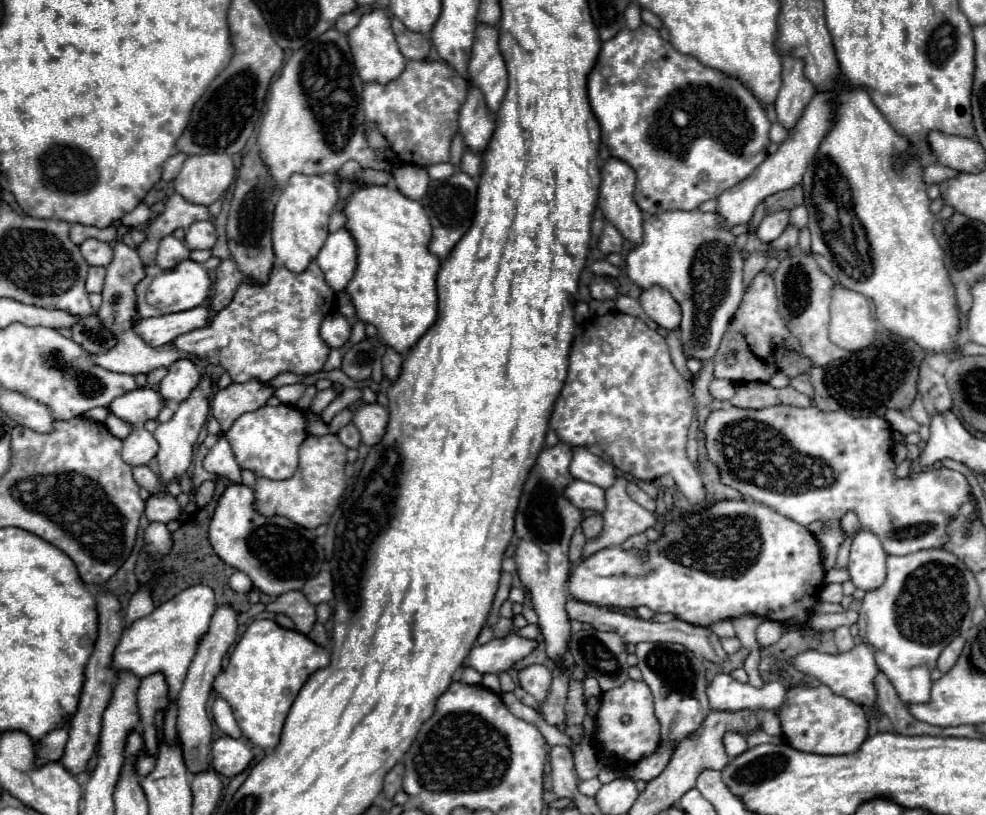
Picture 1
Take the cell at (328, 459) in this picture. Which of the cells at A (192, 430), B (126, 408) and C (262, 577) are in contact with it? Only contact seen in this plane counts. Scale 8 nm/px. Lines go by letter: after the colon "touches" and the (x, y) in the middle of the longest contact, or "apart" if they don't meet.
A: apart
B: apart
C: touches (277, 515)

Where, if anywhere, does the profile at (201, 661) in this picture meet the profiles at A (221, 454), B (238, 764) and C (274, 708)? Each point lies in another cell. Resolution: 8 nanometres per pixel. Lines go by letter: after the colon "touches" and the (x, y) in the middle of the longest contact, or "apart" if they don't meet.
A: apart
B: touches (210, 754)
C: touches (214, 679)

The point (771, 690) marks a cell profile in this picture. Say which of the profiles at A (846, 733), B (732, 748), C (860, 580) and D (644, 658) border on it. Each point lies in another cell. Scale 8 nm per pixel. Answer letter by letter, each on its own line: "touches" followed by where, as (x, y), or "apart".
A: touches (785, 702)
B: apart
C: apart
D: touches (707, 695)

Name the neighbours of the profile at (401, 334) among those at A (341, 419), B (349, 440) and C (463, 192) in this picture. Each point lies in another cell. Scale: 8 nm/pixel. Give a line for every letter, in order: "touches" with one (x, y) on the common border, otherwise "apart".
A: apart
B: apart
C: touches (432, 231)

